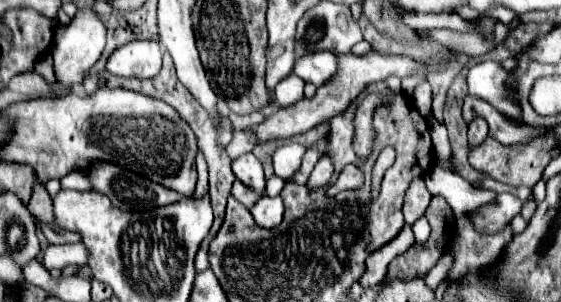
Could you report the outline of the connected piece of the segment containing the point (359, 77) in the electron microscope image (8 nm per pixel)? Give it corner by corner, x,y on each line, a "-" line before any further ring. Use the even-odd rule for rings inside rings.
331,50
333,56
337,58
337,72
335,76
325,82
321,88
317,88
317,94
307,100
299,100
297,104
289,106
289,108
279,108
277,112
273,112
271,116
267,116
259,126
253,126
253,128
247,128
249,132
253,132
261,142
269,142
269,140
287,140
291,138
293,134
301,134
301,132
307,132
311,128
315,128
317,124
333,118
333,114
339,114
341,110
345,110
345,106
351,104
351,100
355,100
365,88
369,82
379,82
379,80
385,80
389,76
397,76
397,78
405,78
409,76
415,68
425,68
427,72
437,72
441,70
445,64
441,66
421,66
405,56
383,56
383,54
377,54
377,52
367,52
363,56
355,56
355,54
341,54
337,50

